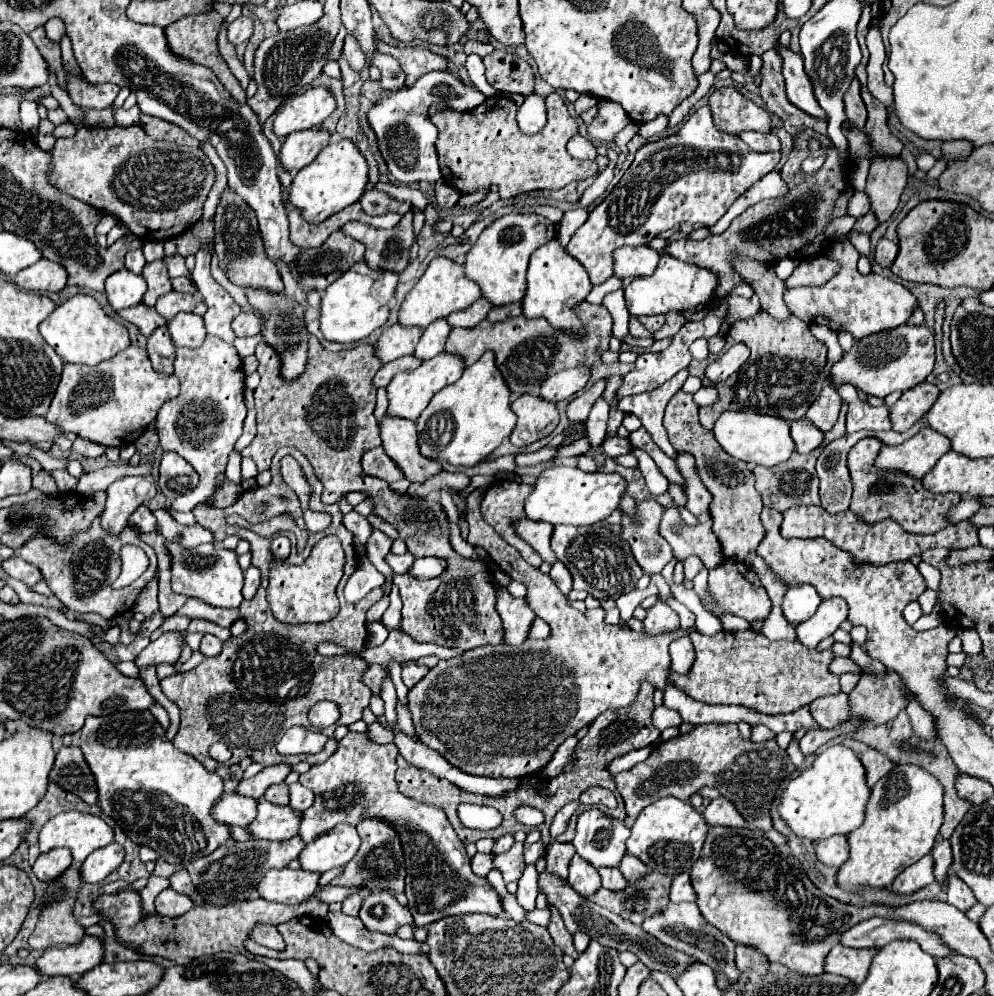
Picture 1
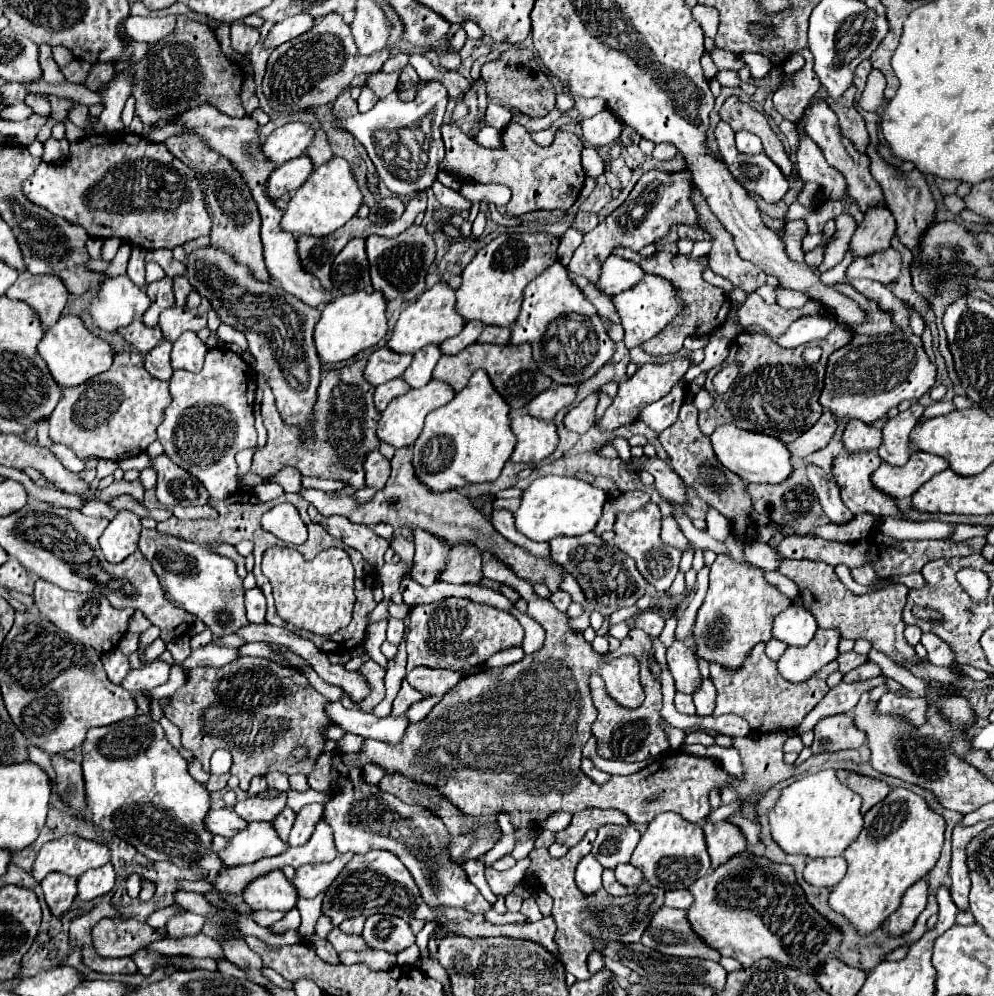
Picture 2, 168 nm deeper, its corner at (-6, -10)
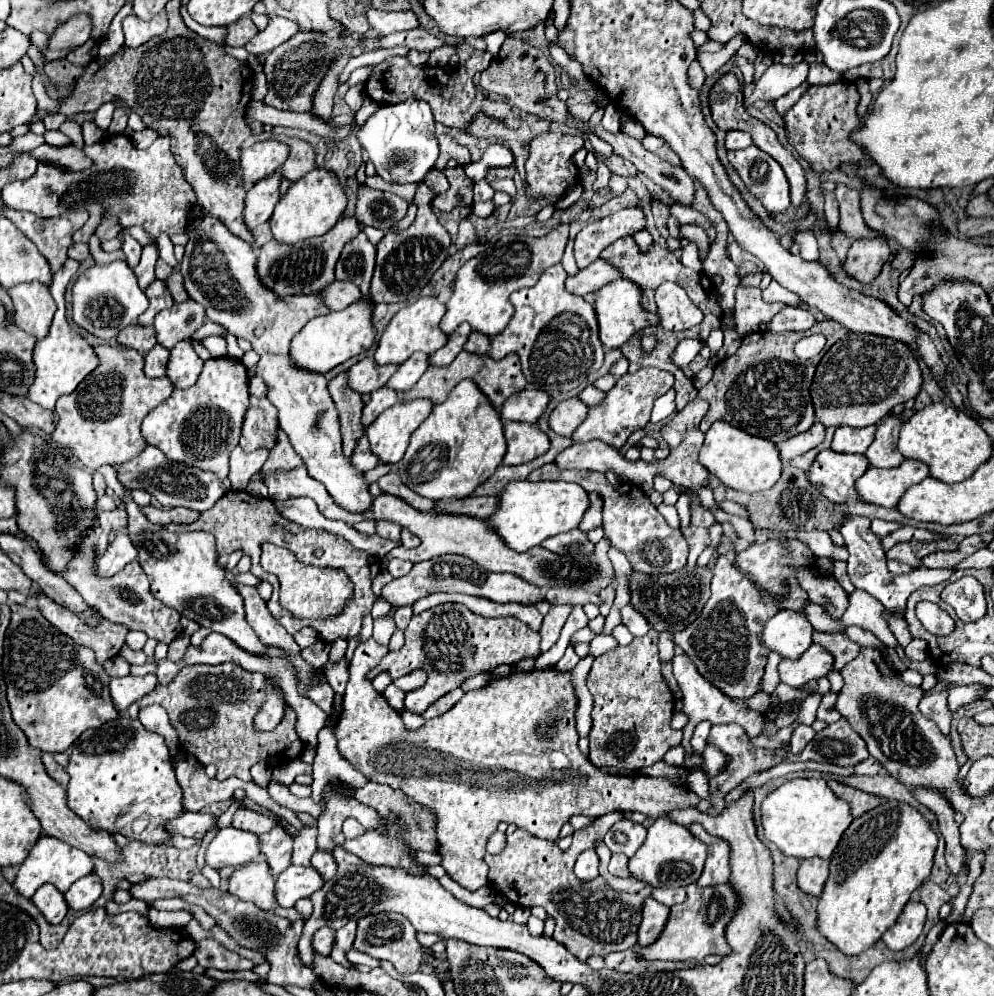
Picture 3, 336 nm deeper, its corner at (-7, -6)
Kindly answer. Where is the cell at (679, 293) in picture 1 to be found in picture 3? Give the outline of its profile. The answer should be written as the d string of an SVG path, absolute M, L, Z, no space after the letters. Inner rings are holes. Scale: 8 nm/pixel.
M619 278L617 282L611 282L609 286L603 286L601 290L595 292L595 310L597 310L599 330L601 330L601 342L607 350L623 346L637 332L655 324L655 314L645 310L641 300L643 300L641 286L635 284L633 280L627 280L627 278Z

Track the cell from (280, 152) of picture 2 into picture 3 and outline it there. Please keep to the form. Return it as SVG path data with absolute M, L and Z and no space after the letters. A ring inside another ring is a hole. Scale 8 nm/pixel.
M279 140L255 142L241 150L243 178L247 184L255 184L257 180L279 170L289 158L289 146Z

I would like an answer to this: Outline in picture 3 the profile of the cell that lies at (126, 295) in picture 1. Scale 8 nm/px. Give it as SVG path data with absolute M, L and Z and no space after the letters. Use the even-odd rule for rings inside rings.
M117 260L109 266L93 266L79 274L73 286L73 320L77 326L95 334L97 338L111 340L129 324L135 324L137 318L147 310L149 302L145 292L139 288L133 270L127 262Z

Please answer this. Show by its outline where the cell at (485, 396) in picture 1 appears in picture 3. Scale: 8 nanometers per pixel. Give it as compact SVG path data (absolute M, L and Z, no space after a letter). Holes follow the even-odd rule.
M465 378L411 434L411 444L403 456L403 466L397 466L397 472L403 484L425 498L465 498L493 476L497 466L503 462L505 452L507 442L503 436L499 410L493 408L489 398L471 378Z

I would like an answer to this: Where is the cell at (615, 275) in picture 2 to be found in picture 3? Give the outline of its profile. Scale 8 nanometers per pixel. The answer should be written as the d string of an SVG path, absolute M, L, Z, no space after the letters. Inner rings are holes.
M599 258L591 266L583 268L575 278L567 278L567 290L573 294L587 294L587 292L597 292L601 286L607 286L613 280L619 280L621 268L613 266L609 260Z

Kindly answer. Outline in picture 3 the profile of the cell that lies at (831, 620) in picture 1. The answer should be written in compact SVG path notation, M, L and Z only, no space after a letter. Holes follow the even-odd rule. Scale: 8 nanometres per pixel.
M811 644L797 660L783 658L779 664L779 678L783 684L801 688L805 682L823 678L833 668L833 654L821 644Z

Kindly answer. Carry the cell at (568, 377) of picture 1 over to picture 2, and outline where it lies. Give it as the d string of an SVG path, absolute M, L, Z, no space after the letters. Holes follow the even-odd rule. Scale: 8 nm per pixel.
M552 384L548 390L536 394L536 398L532 398L532 402L528 402L526 412L538 420L544 422L552 422L554 416L566 408L568 404L572 404L576 396L576 386L558 386Z

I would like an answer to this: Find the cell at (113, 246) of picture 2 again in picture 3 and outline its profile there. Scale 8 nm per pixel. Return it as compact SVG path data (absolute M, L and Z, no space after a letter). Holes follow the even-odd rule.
M73 244L71 248L69 248L69 258L75 258L75 260L87 260L91 256L91 252L89 252L89 246L87 244Z

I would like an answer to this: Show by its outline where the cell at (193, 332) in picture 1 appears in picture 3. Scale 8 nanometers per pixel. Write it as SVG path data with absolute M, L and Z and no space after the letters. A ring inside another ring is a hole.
M181 340L171 348L169 364L167 364L167 378L177 388L189 388L197 382L203 370L203 360L195 354L189 340Z

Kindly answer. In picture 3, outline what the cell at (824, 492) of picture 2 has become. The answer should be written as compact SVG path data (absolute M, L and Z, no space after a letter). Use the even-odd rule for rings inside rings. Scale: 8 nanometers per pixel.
M851 514L845 518L845 522L841 524L839 532L845 538L845 546L849 550L849 560L847 560L847 572L849 578L853 582L855 588L863 588L865 592L869 592L871 596L875 596L887 610L905 610L905 602L909 598L909 594L913 590L917 590L919 586L933 586L933 584L941 584L945 580L949 580L953 576L953 568L937 568L937 570L929 570L929 568L917 568L910 574L904 576L893 576L887 570L885 564L885 550L881 546L881 538L877 534L871 532L871 520Z

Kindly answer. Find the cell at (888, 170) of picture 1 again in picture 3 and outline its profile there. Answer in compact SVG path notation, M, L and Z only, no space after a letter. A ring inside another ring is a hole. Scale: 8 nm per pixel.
M877 234L877 238L855 240L849 248L845 270L861 282L871 282L881 272L881 266L889 260L889 254L891 250L883 234Z

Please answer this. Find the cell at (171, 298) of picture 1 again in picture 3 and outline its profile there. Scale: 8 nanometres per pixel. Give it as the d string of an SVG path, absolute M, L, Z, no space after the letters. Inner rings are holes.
M193 300L173 304L155 318L157 342L165 348L173 348L177 342L187 340L205 322L205 308Z

